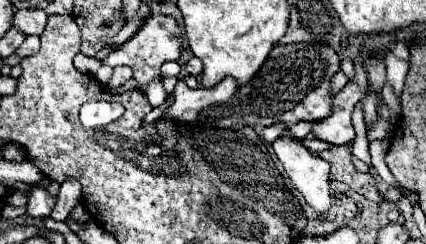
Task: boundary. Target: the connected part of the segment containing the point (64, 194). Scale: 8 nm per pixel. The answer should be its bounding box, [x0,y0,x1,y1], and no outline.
[50,181,82,221]

